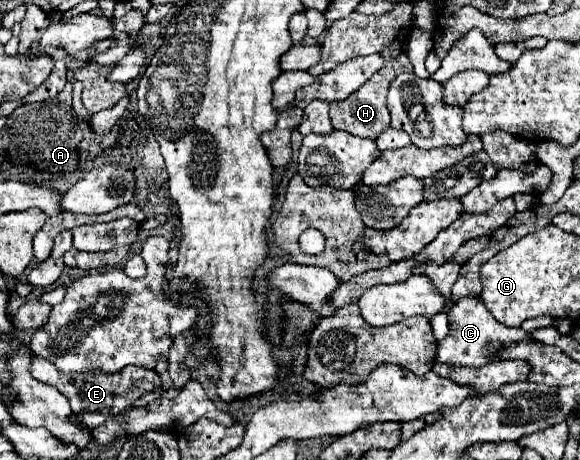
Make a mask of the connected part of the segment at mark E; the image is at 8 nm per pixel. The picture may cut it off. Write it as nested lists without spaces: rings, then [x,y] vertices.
[[[36,355],[32,361],[32,377],[36,377],[42,383],[54,385],[70,401],[72,411],[80,413],[80,421],[88,427],[104,423],[108,417],[118,415],[126,407],[134,405],[142,395],[152,393],[156,387],[160,387],[160,375],[150,369],[138,369],[134,365],[128,365],[118,373],[62,373],[54,369],[50,361],[44,361],[44,357]]]

